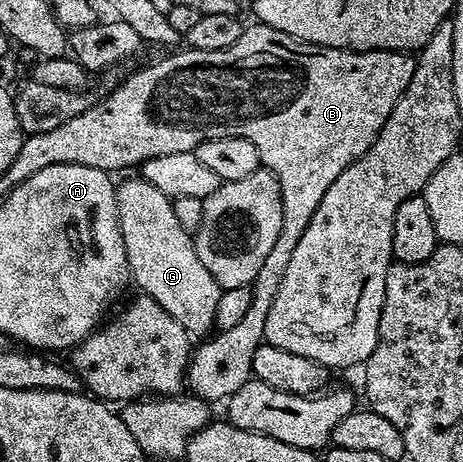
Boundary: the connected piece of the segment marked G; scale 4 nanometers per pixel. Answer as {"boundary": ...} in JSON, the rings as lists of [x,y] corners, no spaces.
{"boundary":[[[140,177],[125,179],[116,184],[117,189],[117,212],[119,213],[119,229],[123,233],[123,245],[127,249],[127,261],[129,262],[129,274],[132,282],[141,286],[140,290],[159,304],[190,336],[205,337],[214,330],[217,318],[217,306],[223,288],[207,273],[207,265],[199,261],[195,253],[193,235],[179,225],[179,217],[175,217],[173,200],[169,196],[159,193],[155,185]]]}

